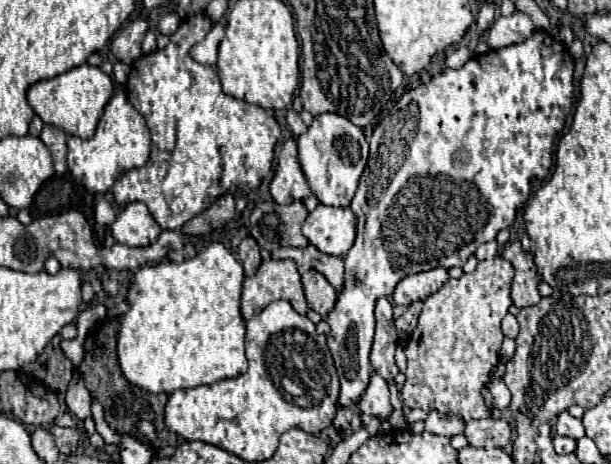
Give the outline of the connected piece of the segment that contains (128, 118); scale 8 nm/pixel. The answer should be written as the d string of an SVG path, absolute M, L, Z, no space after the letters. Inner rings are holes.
M118 89L106 105L92 139L82 141L80 137L68 137L68 169L90 193L106 193L122 173L142 167L148 161L148 155L150 131L144 117L126 101L124 89Z

